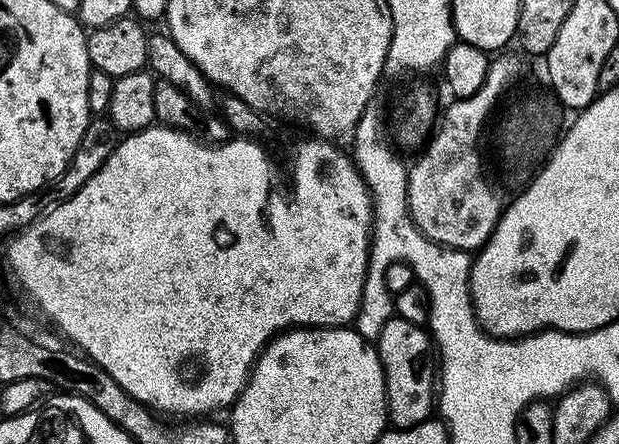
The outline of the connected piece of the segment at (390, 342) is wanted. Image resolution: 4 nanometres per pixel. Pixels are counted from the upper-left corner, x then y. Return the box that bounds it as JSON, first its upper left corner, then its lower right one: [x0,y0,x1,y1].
[375,316,435,427]

